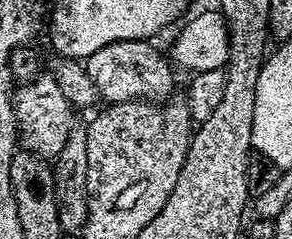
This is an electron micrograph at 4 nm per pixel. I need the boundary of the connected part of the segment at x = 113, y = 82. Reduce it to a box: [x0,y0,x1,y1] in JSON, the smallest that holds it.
[86,40,173,104]

